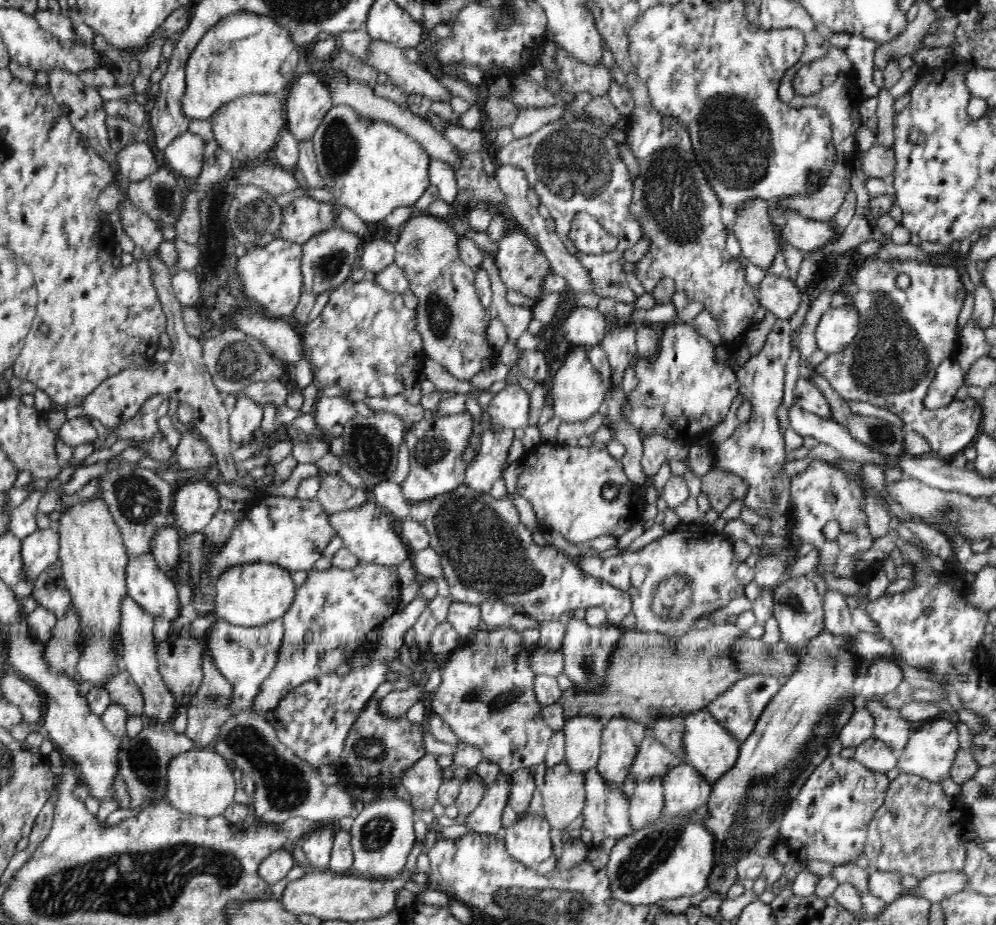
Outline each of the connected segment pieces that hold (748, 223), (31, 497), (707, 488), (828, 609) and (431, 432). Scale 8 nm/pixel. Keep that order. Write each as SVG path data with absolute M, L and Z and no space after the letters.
M761 198L746 200L738 210L733 233L741 246L741 254L764 271L772 266L777 253L778 236L768 217L769 203Z
M42 479L42 484L44 486L38 487L34 482L33 491L24 499L24 502L14 508L10 512L9 518L9 530L14 533L20 540L25 536L32 534L37 528L36 525L36 515L37 515L37 506L41 498L45 494L45 480Z
M713 467L701 477L701 492L706 494L711 509L718 513L718 516L728 508L733 500L743 501L749 491L749 486L742 477L732 472L718 470Z
M828 589L822 602L825 612L825 630L834 636L842 636L842 634L854 631L851 628L851 612L846 603L846 596L838 591Z
M464 410L434 420L426 417L409 428L405 436L406 448L410 453L410 471L401 486L408 504L436 498L465 484L463 479L468 464L463 460L463 455L473 434L472 418L473 416Z

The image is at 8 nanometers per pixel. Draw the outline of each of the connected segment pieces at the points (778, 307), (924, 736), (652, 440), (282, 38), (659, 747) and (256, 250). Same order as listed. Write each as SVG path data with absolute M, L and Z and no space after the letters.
M768 272L758 284L757 297L760 305L778 319L790 321L802 303L802 291L787 276Z
M948 717L936 718L910 734L906 746L898 753L897 768L911 775L920 776L932 783L941 784L950 778L950 768L960 750L958 730Z
M654 431L643 438L643 456L641 467L645 476L653 476L660 470L663 462L688 460L690 448L682 441L668 439L666 433Z
M238 12L218 20L212 28L202 36L186 63L186 90L182 96L182 111L190 119L206 120L224 107L228 102L240 96L250 94L281 94L296 78L299 67L305 60L304 50L298 48L290 32L273 18L253 12Z
M648 728L630 768L630 775L638 784L640 780L648 780L654 776L662 777L670 768L680 763L681 759L661 744Z
M275 236L274 239L263 247L250 246L247 253L234 259L236 279L240 280L243 291L264 308L268 318L288 319L298 307L303 293L301 256L302 245L284 240Z

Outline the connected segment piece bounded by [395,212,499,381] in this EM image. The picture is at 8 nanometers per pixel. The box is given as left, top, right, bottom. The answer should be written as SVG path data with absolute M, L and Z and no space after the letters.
M417 213L402 226L395 243L395 263L402 268L410 281L410 289L418 297L417 330L426 357L439 362L455 379L470 381L486 367L498 362L498 350L490 347L486 341L486 328L492 318L498 318L498 314L493 308L484 311L476 292L474 271L460 258L458 236L448 219Z

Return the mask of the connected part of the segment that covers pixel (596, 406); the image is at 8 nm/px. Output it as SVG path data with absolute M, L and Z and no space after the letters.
M573 346L566 354L563 364L556 375L550 394L552 394L552 407L554 414L561 418L563 422L578 422L578 420L588 420L600 409L600 405L606 399L608 387L603 383L602 376L588 359L589 348Z

